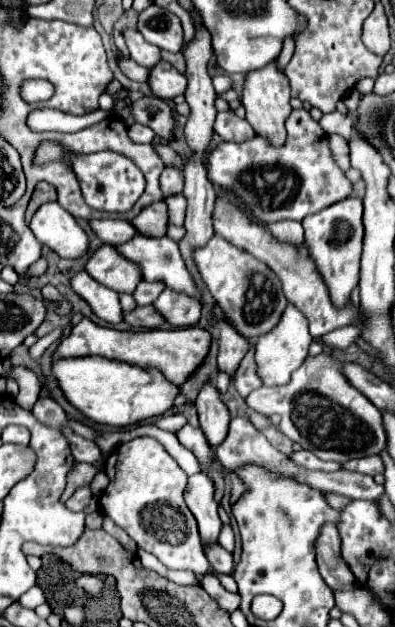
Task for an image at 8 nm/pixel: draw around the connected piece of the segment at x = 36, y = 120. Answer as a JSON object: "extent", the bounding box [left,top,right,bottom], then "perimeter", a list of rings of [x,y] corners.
{"extent":[28,108,110,132],"perimeter":[[[42,108],[42,110],[34,110],[28,116],[28,126],[34,132],[78,132],[82,128],[88,128],[100,120],[104,120],[106,116],[110,116],[110,112],[106,110],[96,110],[84,116],[74,116],[74,114],[66,114],[60,110],[52,110],[52,108]]]}

